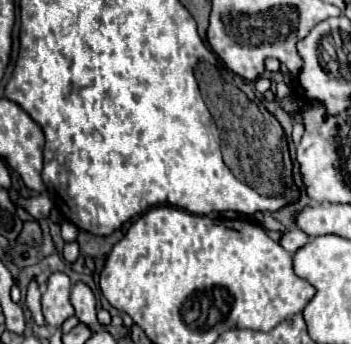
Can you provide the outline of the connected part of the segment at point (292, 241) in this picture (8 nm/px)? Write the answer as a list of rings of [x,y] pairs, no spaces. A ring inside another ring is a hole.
[[[291,228],[291,230],[285,230],[279,244],[289,252],[289,254],[295,254],[301,246],[307,244],[307,234],[297,230],[297,228]]]

